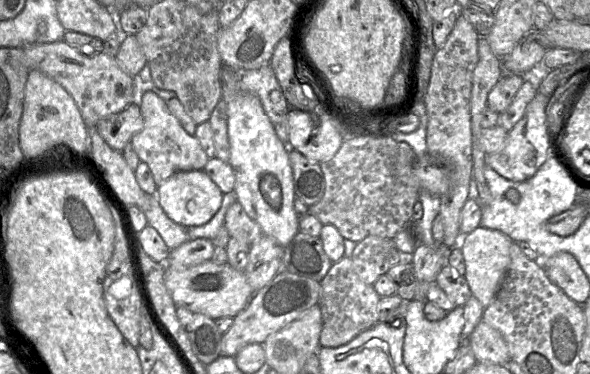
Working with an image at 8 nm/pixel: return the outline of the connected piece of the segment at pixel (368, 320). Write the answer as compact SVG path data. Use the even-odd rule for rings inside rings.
M342 257L334 262L326 276L320 281L319 306L322 315L320 346L336 348L347 344L363 331L379 321L380 296L373 285L364 283L354 270L351 257Z

